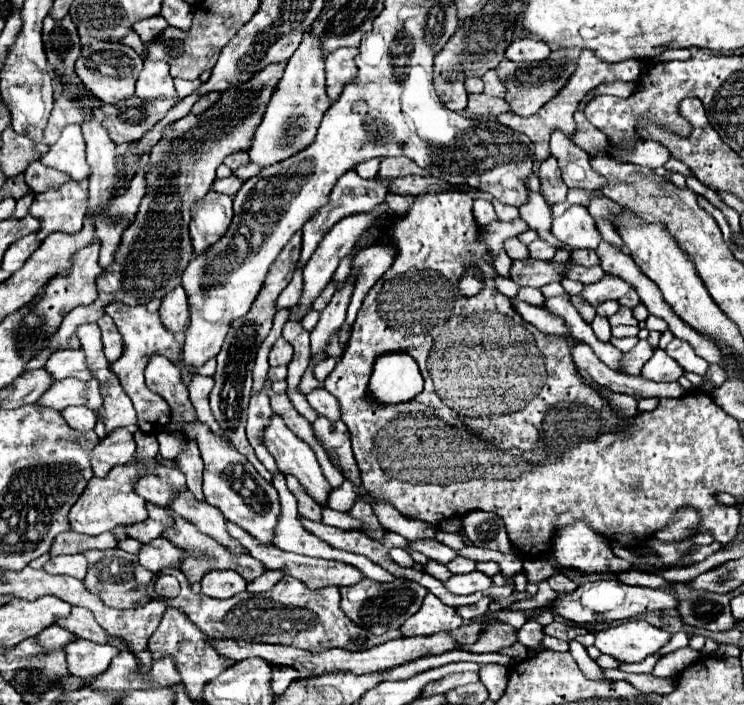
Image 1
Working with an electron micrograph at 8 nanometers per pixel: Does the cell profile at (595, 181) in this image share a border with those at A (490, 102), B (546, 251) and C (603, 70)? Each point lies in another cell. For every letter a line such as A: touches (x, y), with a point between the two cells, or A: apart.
A: apart
B: apart
C: touches (550, 137)

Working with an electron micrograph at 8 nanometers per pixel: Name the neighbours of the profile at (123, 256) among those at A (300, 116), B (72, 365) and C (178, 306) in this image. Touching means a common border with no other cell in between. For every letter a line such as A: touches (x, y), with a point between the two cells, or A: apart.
A: touches (267, 106)
B: touches (68, 348)
C: touches (171, 290)

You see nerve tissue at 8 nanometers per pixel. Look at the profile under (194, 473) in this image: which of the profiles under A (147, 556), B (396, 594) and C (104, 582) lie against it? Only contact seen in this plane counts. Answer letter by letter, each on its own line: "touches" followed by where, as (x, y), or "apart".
A: apart
B: apart
C: apart

